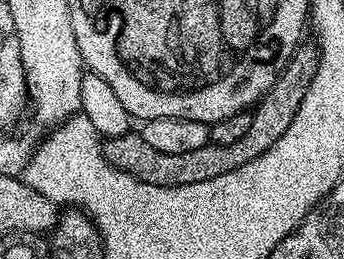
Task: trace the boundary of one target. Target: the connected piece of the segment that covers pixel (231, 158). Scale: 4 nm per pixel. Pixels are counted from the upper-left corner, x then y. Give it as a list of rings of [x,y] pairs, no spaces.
[[[299,42],[272,89],[268,89],[268,93],[257,104],[252,126],[244,132],[244,137],[232,141],[232,145],[208,142],[200,145],[200,149],[191,149],[189,153],[156,153],[156,149],[144,141],[142,134],[127,133],[102,143],[104,157],[116,169],[157,187],[179,187],[196,185],[196,181],[212,181],[212,177],[221,177],[223,173],[232,173],[232,169],[240,169],[240,165],[248,165],[248,161],[256,161],[260,153],[268,153],[268,149],[272,149],[272,145],[284,137],[288,125],[292,125],[292,117],[296,117],[300,110],[304,93],[308,93],[308,85],[312,85],[312,77],[316,77],[318,48],[313,42],[306,42]]]

